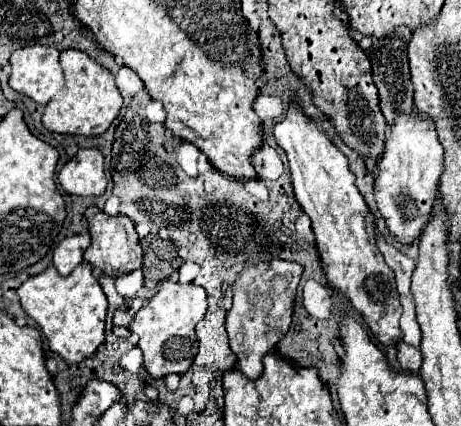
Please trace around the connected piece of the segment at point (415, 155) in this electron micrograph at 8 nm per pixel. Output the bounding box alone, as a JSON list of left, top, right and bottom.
[375,109,443,243]

